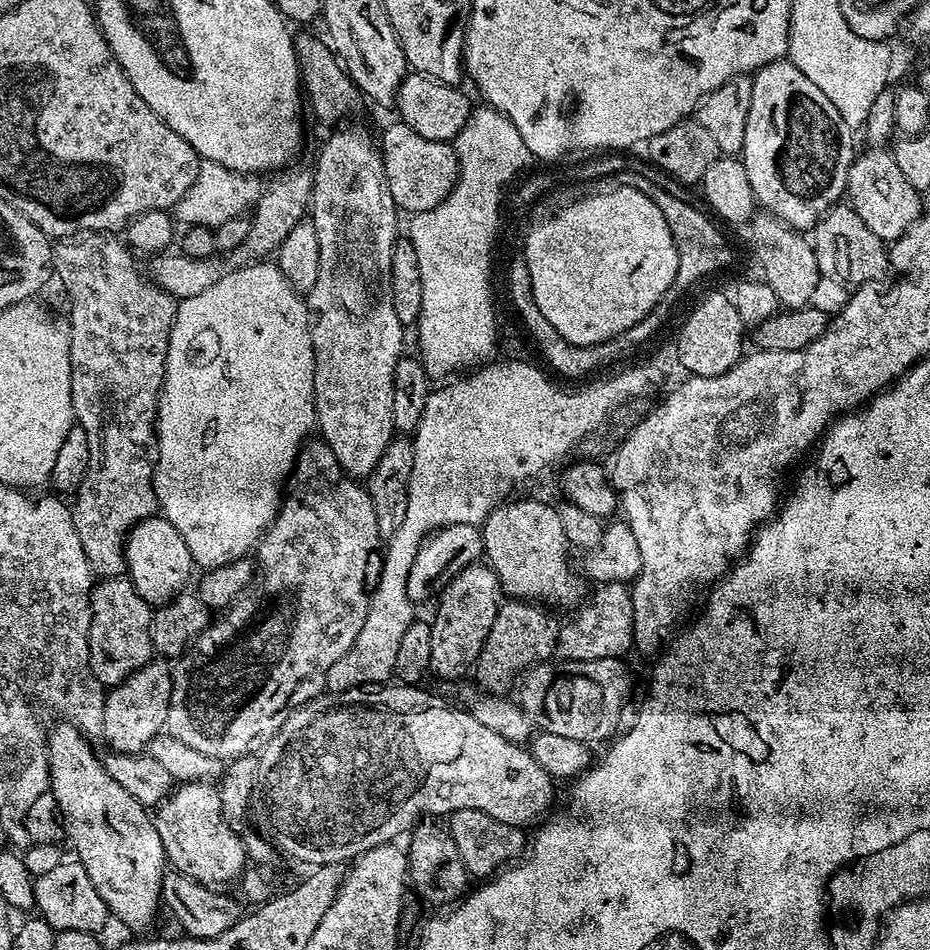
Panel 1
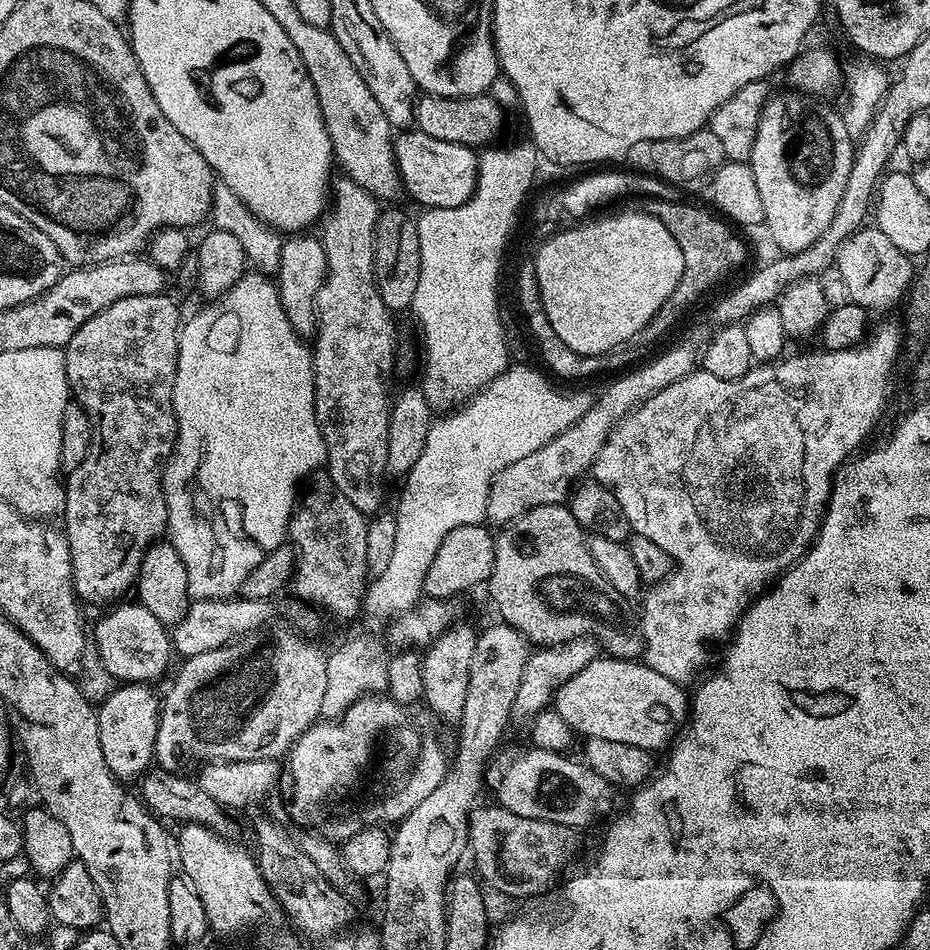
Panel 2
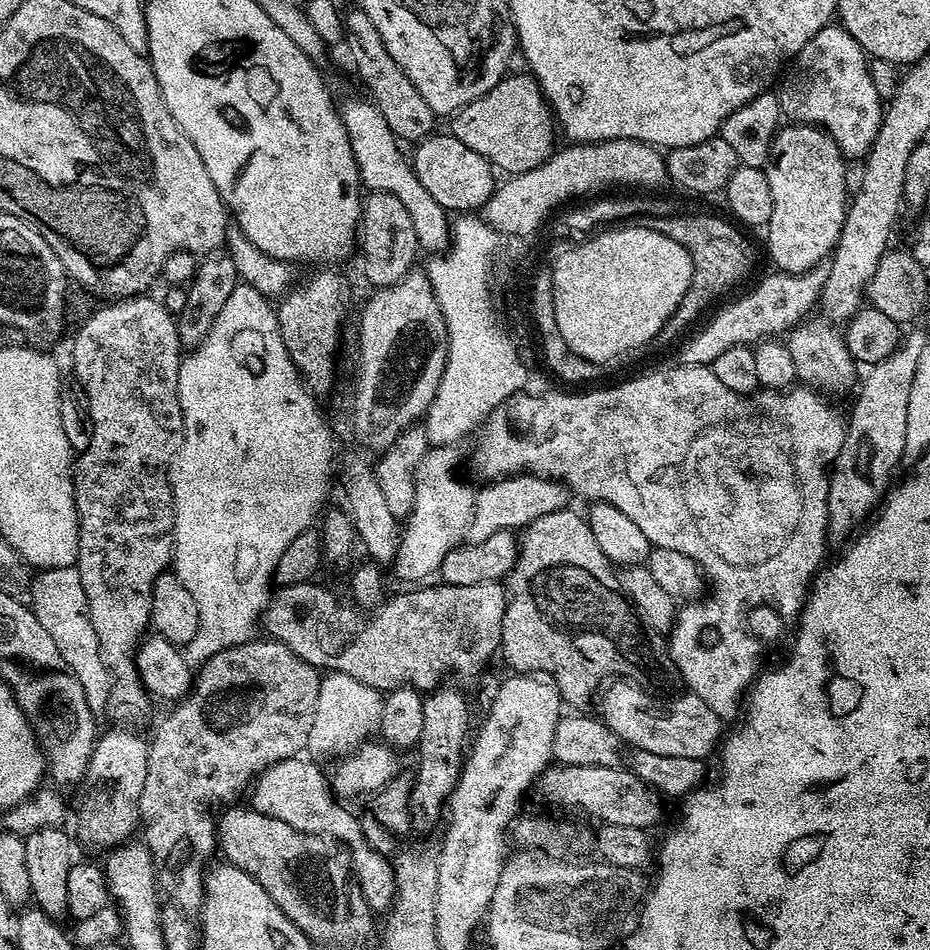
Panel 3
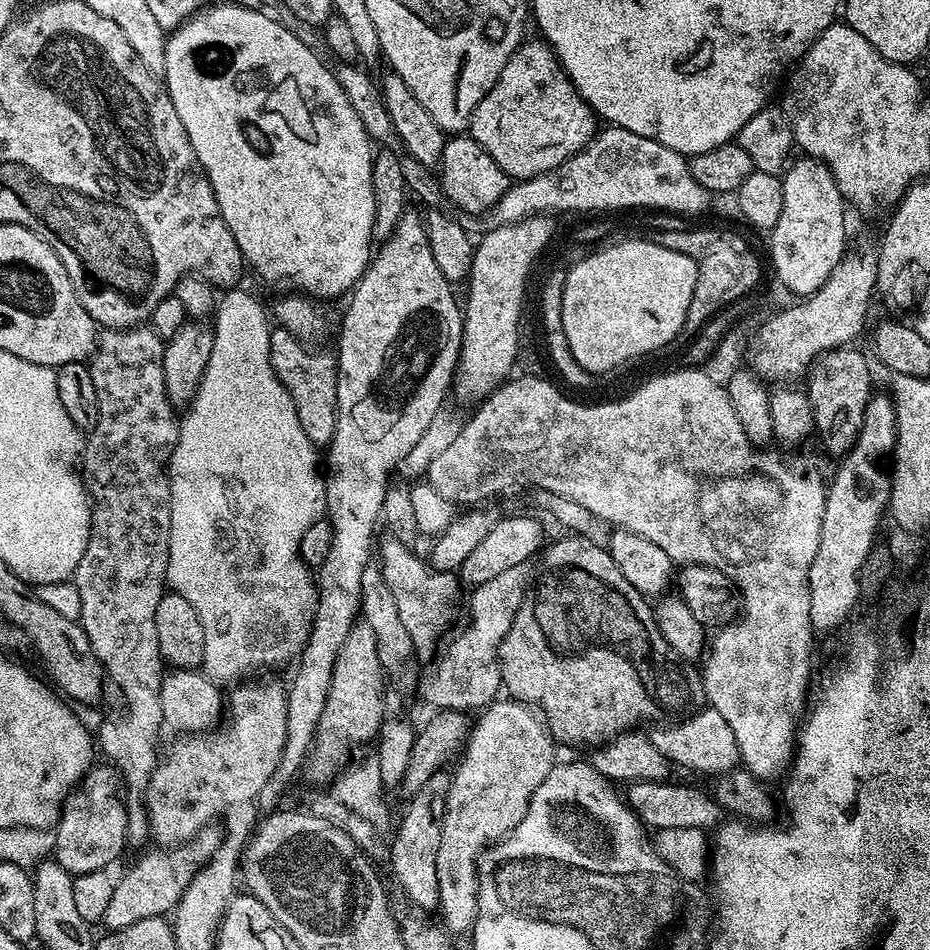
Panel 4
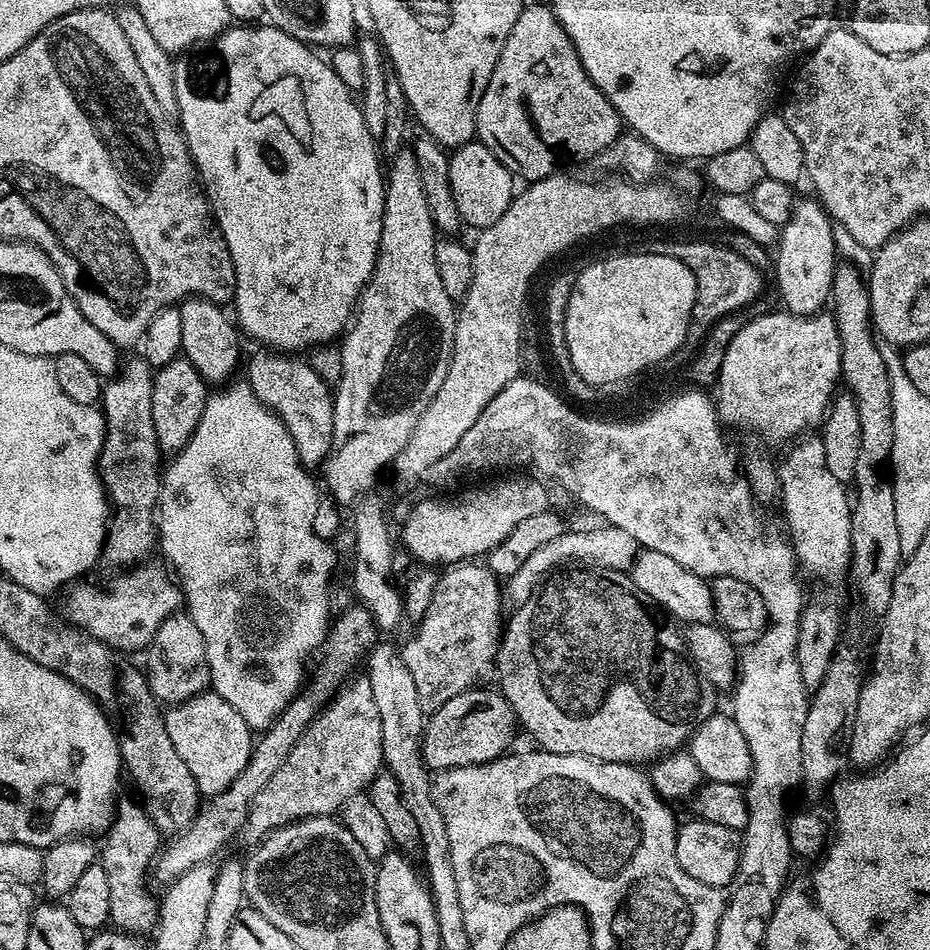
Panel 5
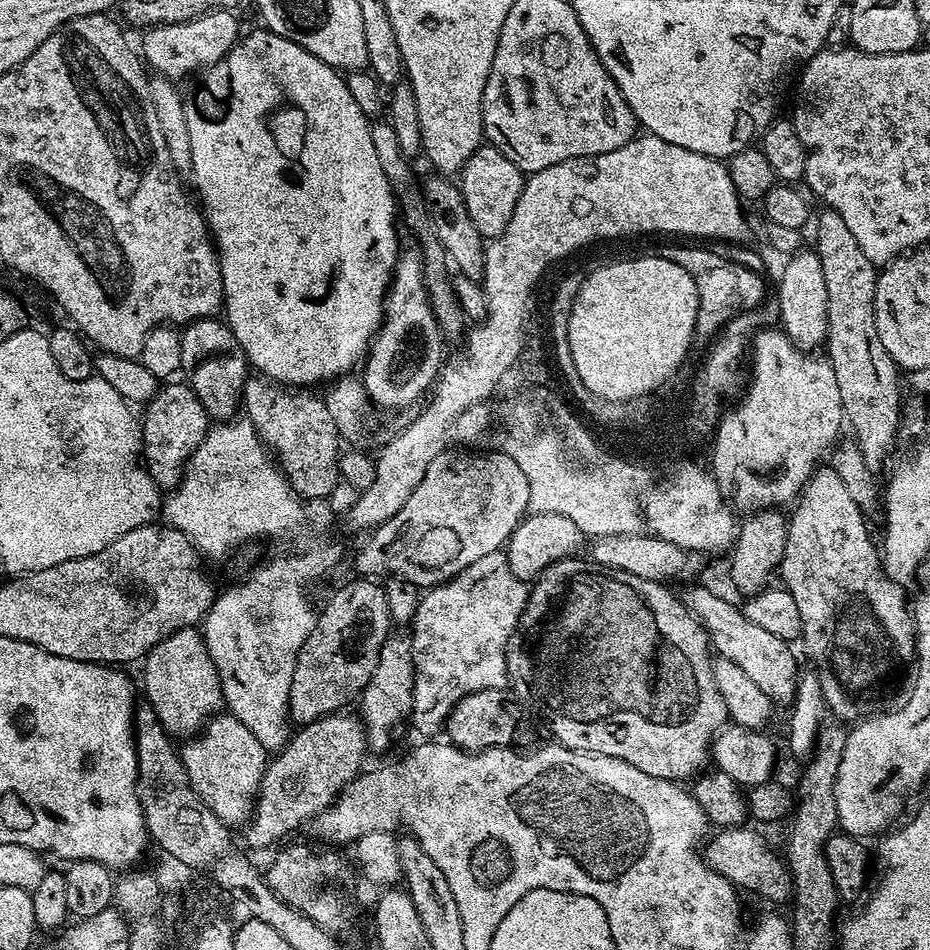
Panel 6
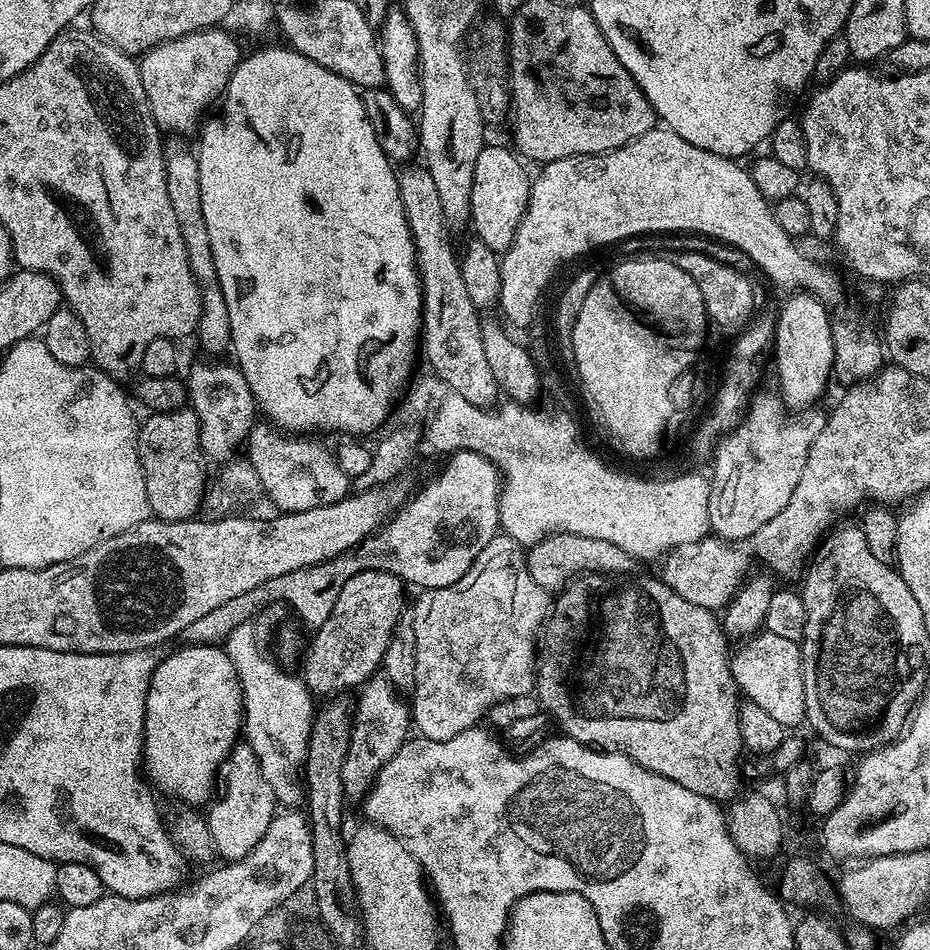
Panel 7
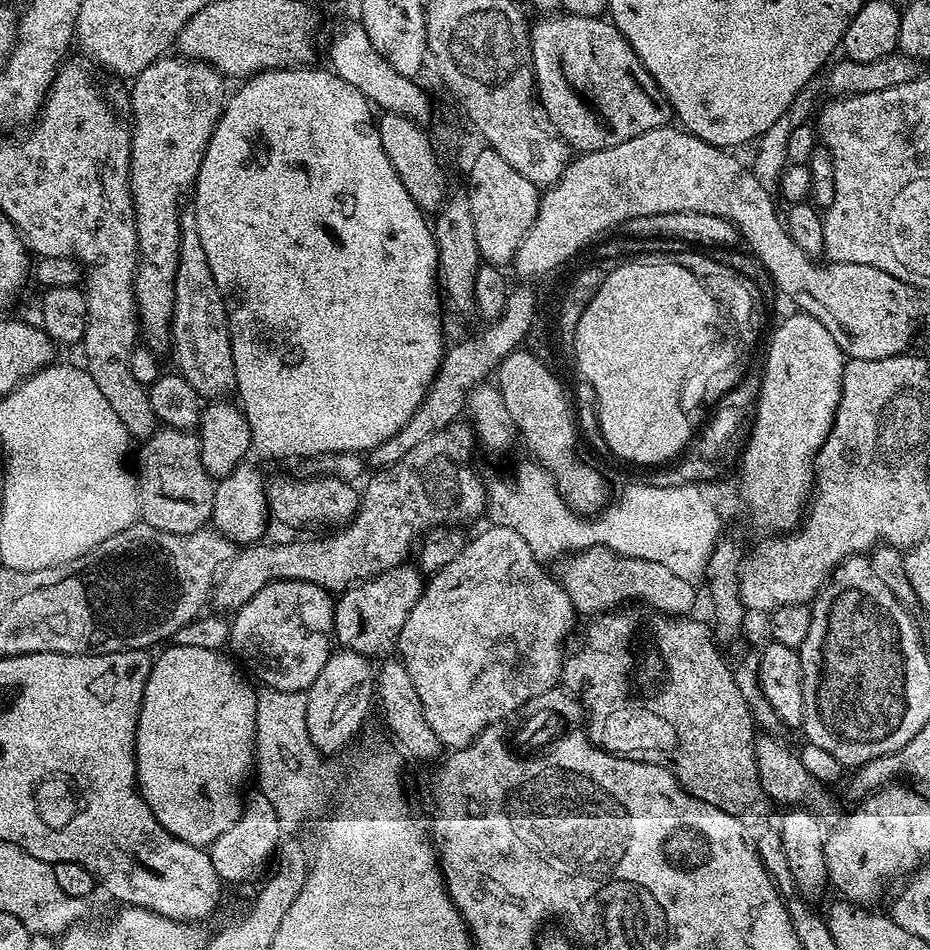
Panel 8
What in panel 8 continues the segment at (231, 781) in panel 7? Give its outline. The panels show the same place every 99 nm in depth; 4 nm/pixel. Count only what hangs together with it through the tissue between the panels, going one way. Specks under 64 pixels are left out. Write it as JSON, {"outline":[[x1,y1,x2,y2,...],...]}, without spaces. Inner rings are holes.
{"outline":[[258,790,253,791,253,796,249,795,245,799,238,822,234,822,234,826,230,826,230,830,226,830,226,834,222,834,222,838,218,838,207,849,210,862,214,862,214,870,220,875,221,881,225,885,244,884,247,880,258,879,260,875,263,877,264,867,268,863,269,865,273,863,280,847,282,839,280,827,282,827,280,815,277,814,270,798,263,796]]}

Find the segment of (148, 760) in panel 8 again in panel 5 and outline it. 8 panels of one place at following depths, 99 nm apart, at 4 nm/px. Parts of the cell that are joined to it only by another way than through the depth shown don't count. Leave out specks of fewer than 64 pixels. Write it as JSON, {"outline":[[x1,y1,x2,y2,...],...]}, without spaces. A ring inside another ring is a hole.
{"outline":[[187,611,177,612,175,616,166,618,162,626,158,626,158,634,154,634,152,643,146,649,146,655,148,655,148,668,146,667,148,685,157,700,165,705,180,704,209,687,204,635,202,630,198,630,198,626]]}

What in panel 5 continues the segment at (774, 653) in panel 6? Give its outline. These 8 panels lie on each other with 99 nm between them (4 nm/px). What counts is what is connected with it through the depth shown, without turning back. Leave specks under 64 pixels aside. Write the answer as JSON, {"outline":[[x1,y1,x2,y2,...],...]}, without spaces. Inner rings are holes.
{"outline":[[643,549,636,554,636,561,632,564,630,575,634,586,642,590,655,604,673,621,690,624,711,624,716,615,715,602,712,600,712,585,701,573,686,570,674,562,666,554,658,554,658,550]]}

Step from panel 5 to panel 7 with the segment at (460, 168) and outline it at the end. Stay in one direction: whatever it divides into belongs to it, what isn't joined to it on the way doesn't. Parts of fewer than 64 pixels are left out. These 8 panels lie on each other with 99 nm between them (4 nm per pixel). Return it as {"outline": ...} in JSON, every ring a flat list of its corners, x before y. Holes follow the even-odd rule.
{"outline":[[485,143,474,166,474,186,470,190,470,228,476,231,473,232,475,239,486,242,486,246,498,254,503,254,514,242,514,234,522,222,522,214,526,214,532,189,530,172,528,176,521,157,511,147,508,148]]}

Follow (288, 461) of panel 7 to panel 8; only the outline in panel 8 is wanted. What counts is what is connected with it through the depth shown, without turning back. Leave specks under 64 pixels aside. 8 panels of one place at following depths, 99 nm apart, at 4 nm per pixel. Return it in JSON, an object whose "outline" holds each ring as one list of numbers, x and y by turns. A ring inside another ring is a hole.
{"outline":[[276,476,267,481,266,487,268,489,268,510,273,521,276,520,280,524,285,524,288,528,300,528,303,524,336,524,332,526,340,526,345,522,352,519,355,516,356,511,360,508,360,498,361,493,358,491,357,485,355,483,347,484,346,482,342,482,336,478,330,478,329,476,309,476,307,478,299,478,300,480,295,480,292,476]]}

